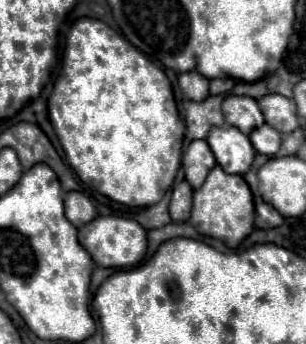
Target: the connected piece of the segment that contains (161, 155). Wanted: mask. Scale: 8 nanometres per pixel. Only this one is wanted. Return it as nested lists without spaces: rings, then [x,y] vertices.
[[[78,19],[66,39],[66,51],[54,91],[48,97],[48,117],[70,167],[90,189],[128,207],[146,207],[162,199],[181,165],[185,125],[178,114],[172,85],[164,71],[146,59],[110,25],[98,19]]]

